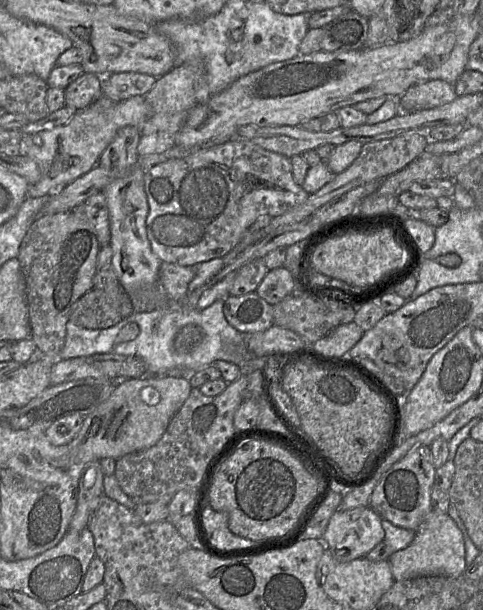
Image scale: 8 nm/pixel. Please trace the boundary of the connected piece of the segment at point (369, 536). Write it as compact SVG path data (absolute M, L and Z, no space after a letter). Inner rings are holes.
M371 507L338 509L330 518L322 539L327 542L334 558L341 562L365 557L378 543L384 541L382 518Z

